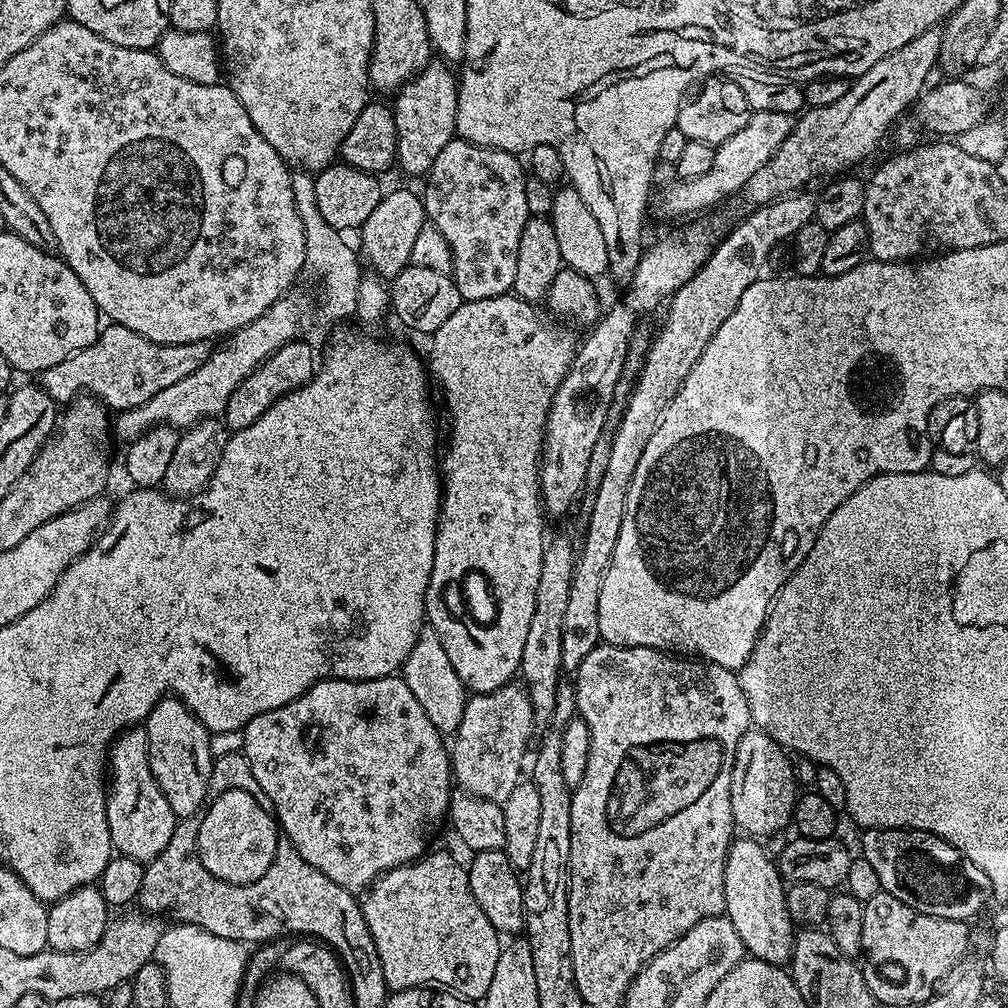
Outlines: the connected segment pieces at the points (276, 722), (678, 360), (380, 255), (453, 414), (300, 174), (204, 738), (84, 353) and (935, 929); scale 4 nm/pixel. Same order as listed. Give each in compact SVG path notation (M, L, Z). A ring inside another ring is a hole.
M403 675L383 676L373 680L320 680L286 706L278 706L278 710L266 710L266 714L258 714L242 731L243 754L250 762L250 770L254 770L254 778L258 778L258 786L262 786L263 796L270 798L271 811L279 825L279 831L294 846L294 850L298 850L298 854L302 854L302 858L310 862L310 866L314 866L314 870L322 870L322 874L326 874L330 882L338 882L338 886L342 886L347 892L363 893L372 887L382 873L421 859L426 852L424 847L428 844L428 824L442 819L443 816L445 819L452 803L454 777L445 737L436 729L434 722L426 718L418 698L414 698L410 686L406 686Z
M801 190L795 194L782 196L778 200L772 201L771 204L761 204L753 207L752 212L728 237L721 239L713 247L708 261L698 269L686 282L667 301L668 313L664 316L664 329L656 336L656 341L652 345L647 345L646 359L643 364L639 365L638 372L640 377L636 380L636 385L632 388L632 393L628 396L628 405L622 408L618 419L620 425L616 435L614 435L614 444L611 447L610 462L607 465L607 471L603 474L602 482L598 487L597 496L594 500L594 510L591 513L588 531L583 533L582 540L584 546L579 549L574 574L570 582L570 598L566 602L566 614L562 625L562 669L575 670L590 654L590 650L597 648L602 643L600 631L598 630L598 597L602 594L602 578L606 578L606 570L610 570L610 558L614 558L614 546L618 546L618 533L622 531L622 514L626 514L626 494L630 490L630 482L634 478L634 470L638 470L638 462L642 459L642 450L646 450L646 442L650 442L650 434L658 430L658 422L670 406L674 394L682 386L686 374L694 370L694 362L702 358L702 350L718 334L718 326L734 314L734 306L738 306L738 301L742 299L742 294L755 282L761 279L764 263L768 260L768 255L772 252L772 247L779 240L795 237L795 234L803 224L809 223L816 215L816 196L808 190Z
M400 188L397 192L381 195L378 206L374 206L370 218L358 230L360 244L358 252L363 263L368 264L373 273L381 278L397 276L412 259L414 241L418 238L418 230L426 222L424 201L408 188Z
M515 294L496 296L495 298L482 298L481 300L465 300L438 326L438 330L431 333L432 357L426 360L430 369L431 379L440 387L444 395L444 408L448 411L448 449L442 452L442 495L440 498L440 517L436 519L436 541L434 542L434 562L430 570L430 582L424 595L424 614L427 627L433 628L446 649L450 658L450 666L458 674L460 681L464 683L469 693L493 692L504 684L513 683L514 677L519 673L522 662L522 646L526 642L526 634L530 630L530 621L534 614L534 598L538 595L538 578L542 574L542 558L544 557L544 520L546 513L543 504L540 503L540 448L544 444L544 427L548 418L548 411L552 406L552 399L558 390L560 383L566 378L568 367L576 356L578 340L572 337L573 329L549 318L543 311L539 312L535 303L521 300ZM464 568L473 568L481 577L488 579L492 592L496 595L496 621L484 623L481 628L472 628L472 624L456 624L444 607L440 605L440 588L444 588L447 580L452 576L460 576Z
M303 170L292 172L294 206L298 210L298 218L302 218L302 234L306 234L304 272L307 275L312 275L314 279L320 280L320 288L324 291L320 296L320 310L316 314L316 320L310 321L309 324L307 321L306 332L308 328L308 333L306 333L306 339L309 344L320 346L329 339L330 333L333 331L332 323L335 320L340 320L343 316L351 317L355 313L362 264L358 259L357 249L353 245L351 248L340 237L343 236L341 229L330 226L330 222L326 222L326 218L322 218L322 214L319 213L318 200L314 198L315 185L316 177L313 173Z
M175 698L159 700L147 718L146 727L150 770L166 796L170 810L174 810L177 818L195 817L209 799L208 783L214 757L208 729L182 701Z
M109 323L101 327L90 346L58 362L58 366L39 373L38 383L57 405L67 406L85 392L102 401L109 409L122 413L128 408L137 408L150 402L154 394L166 390L166 386L174 386L174 382L186 378L186 374L194 374L194 370L198 370L198 366L206 362L209 351L207 343L150 342L150 338L142 338L142 334L126 330L126 326Z
M881 890L878 894L874 894L874 898L864 901L864 917L862 918L862 952L866 957L869 956L876 964L897 964L898 967L904 971L904 976L908 980L904 980L901 984L891 984L888 980L880 980L877 984L871 985L872 994L876 997L877 1001L881 1005L884 1004L912 1004L915 1005L917 1002L922 1000L928 1000L934 995L934 989L936 983L963 958L968 952L968 927L969 925L962 920L947 920L946 918L938 918L937 916L931 916L930 914L922 914L918 910L914 910L910 906L906 906L906 902L898 902L898 898L894 898L889 892Z

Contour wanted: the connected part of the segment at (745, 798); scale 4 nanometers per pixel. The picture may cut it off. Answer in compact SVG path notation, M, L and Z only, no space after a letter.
M749 730L742 734L738 742L738 750L734 754L734 766L732 767L732 818L737 829L741 833L752 838L765 838L780 832L784 827L792 824L792 811L796 805L798 785L796 781L796 770L793 761L788 761L789 753L774 738L770 738L763 730Z

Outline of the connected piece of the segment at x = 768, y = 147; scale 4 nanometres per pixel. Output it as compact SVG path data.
M766 110L765 112L752 112L748 117L746 126L738 130L738 134L730 134L726 142L715 145L716 153L710 170L704 174L698 174L698 178L689 180L673 179L673 184L664 192L664 212L668 216L692 216L695 212L704 212L715 204L723 202L727 196L734 192L739 193L744 183L754 174L754 170L760 170L786 142L794 123L793 114L782 114L778 110Z

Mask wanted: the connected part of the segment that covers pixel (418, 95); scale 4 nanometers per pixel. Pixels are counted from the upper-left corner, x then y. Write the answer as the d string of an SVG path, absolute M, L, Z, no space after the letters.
M433 59L395 93L396 104L391 110L396 123L396 164L408 176L423 177L434 166L434 158L456 136L458 82L453 69L451 72L447 67L451 68L443 59Z

